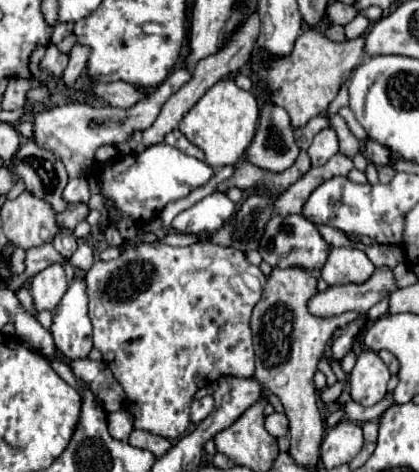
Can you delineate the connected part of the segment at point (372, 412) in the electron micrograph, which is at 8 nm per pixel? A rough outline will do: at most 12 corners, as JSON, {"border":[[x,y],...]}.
{"border":[[393,393],[373,407],[349,401],[345,405],[347,419],[355,423],[377,421],[391,407]]}

